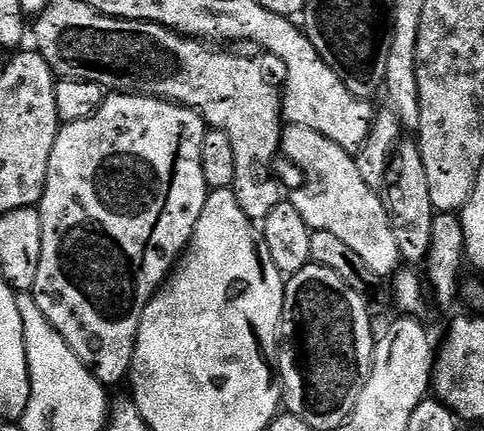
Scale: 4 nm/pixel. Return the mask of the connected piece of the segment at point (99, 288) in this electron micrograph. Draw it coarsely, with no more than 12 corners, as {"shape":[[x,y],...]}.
{"shape":[[193,107],[67,123],[32,292],[103,385],[204,213]]}

